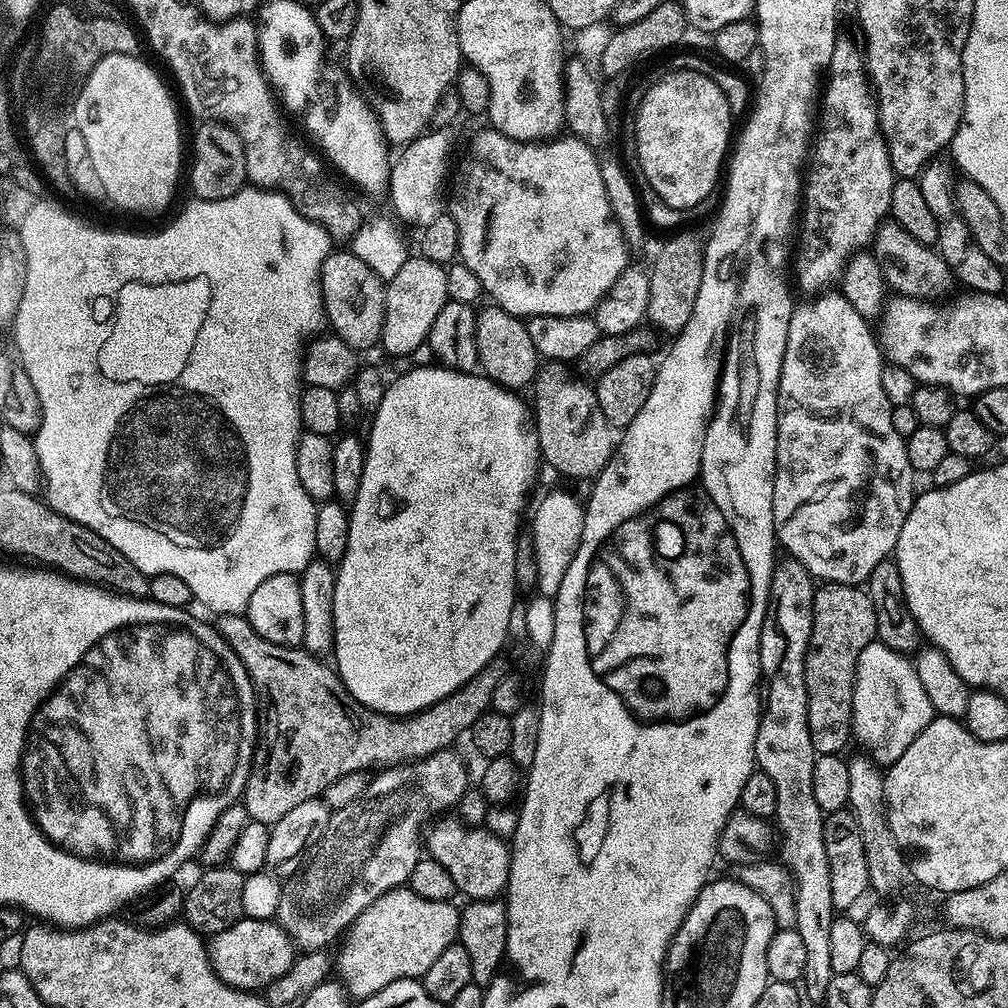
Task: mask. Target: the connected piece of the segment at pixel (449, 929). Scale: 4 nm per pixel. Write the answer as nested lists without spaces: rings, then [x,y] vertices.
[[[401,886],[382,894],[352,924],[347,932],[343,933],[342,943],[339,945],[340,953],[334,956],[334,968],[340,971],[338,975],[339,983],[342,985],[349,997],[357,1001],[365,1000],[368,996],[378,994],[390,982],[395,980],[414,980],[423,978],[426,970],[446,950],[446,946],[457,943],[460,934],[460,914],[461,909],[455,908],[455,903],[443,900],[434,902],[430,898],[422,898],[414,894],[411,888]]]

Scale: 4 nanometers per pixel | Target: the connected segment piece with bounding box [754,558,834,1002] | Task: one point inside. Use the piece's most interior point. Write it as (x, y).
(783, 750)

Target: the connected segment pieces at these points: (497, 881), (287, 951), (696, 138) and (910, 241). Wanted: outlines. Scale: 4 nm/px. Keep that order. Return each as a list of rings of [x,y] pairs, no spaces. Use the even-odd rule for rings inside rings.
[[[440,818],[431,825],[426,836],[426,852],[431,859],[446,866],[450,878],[454,878],[457,893],[469,901],[494,900],[507,889],[512,854],[509,845],[484,826],[465,827],[459,819]]]
[[[241,918],[234,926],[211,937],[206,947],[208,961],[212,964],[212,970],[218,974],[218,978],[231,988],[241,990],[267,989],[269,984],[282,978],[282,974],[290,970],[294,959],[292,940],[280,929],[280,925],[272,920]]]
[[[684,66],[677,72],[668,72],[661,80],[656,80],[644,92],[644,97],[640,100],[640,105],[636,108],[636,160],[640,163],[640,172],[643,183],[654,186],[654,194],[658,194],[658,198],[662,202],[666,202],[666,206],[671,208],[679,208],[687,210],[687,208],[696,208],[712,191],[716,188],[716,179],[721,179],[722,169],[726,164],[726,157],[730,152],[730,141],[734,136],[734,128],[732,132],[732,116],[734,109],[730,106],[730,102],[726,98],[726,94],[720,89],[717,84],[706,74],[696,72],[691,66]]]
[[[895,222],[881,223],[870,245],[870,251],[882,270],[885,285],[893,293],[913,296],[915,300],[936,302],[943,297],[940,295],[954,284],[952,271],[946,266],[939,251],[935,247],[918,242],[918,238],[910,238],[910,234],[906,234],[906,230],[902,230],[902,226]]]

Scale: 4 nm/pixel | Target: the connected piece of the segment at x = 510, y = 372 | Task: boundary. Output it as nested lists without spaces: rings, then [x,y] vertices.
[[[489,303],[487,307],[481,307],[476,313],[476,341],[479,367],[483,375],[509,390],[521,390],[520,388],[526,387],[527,384],[529,387],[536,378],[538,357],[534,350],[534,342],[530,342],[527,323],[496,304]]]

